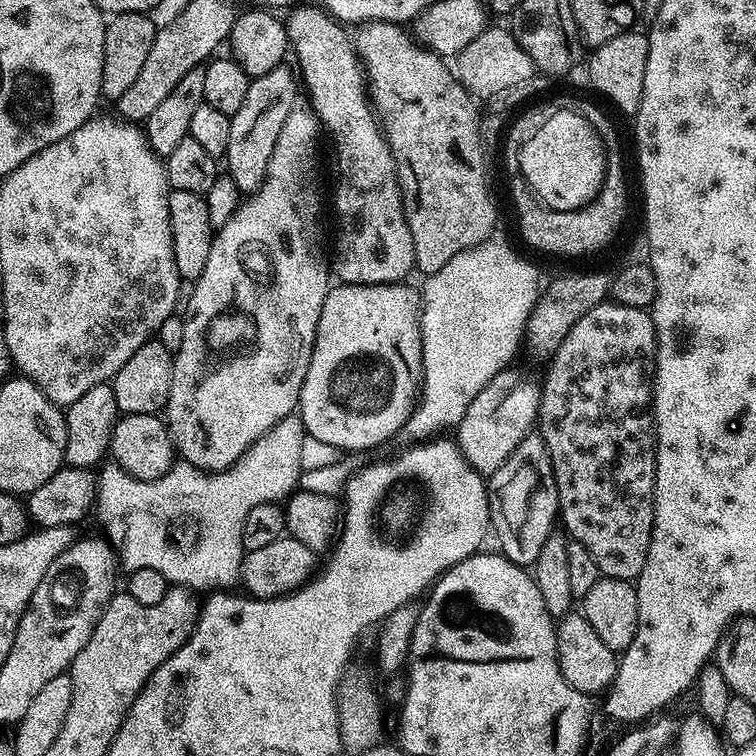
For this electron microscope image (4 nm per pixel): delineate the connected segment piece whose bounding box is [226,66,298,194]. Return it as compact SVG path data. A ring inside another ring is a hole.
M281 66L270 74L249 79L246 99L242 102L242 107L231 116L226 172L240 188L241 193L253 194L264 185L270 156L274 154L274 145L278 142L278 134L282 134L282 126L286 123L295 101L292 99L296 96L298 80L294 72L293 76L288 66Z

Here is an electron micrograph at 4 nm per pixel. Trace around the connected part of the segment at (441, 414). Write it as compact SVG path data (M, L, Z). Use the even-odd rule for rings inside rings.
M497 238L483 240L462 254L454 254L442 270L427 277L422 288L422 307L418 312L418 335L422 338L422 379L418 384L418 399L411 409L406 423L402 426L403 435L412 438L428 438L443 424L459 425L466 414L470 402L502 369L509 367L520 348L520 339L528 331L528 319L537 300L542 295L542 280L536 268L524 256L519 256L508 244Z

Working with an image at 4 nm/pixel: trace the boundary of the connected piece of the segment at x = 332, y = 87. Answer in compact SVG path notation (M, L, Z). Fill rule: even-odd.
M319 7L302 8L287 17L288 42L300 63L303 87L308 87L307 103L319 127L328 131L336 151L336 189L332 192L336 245L332 256L330 252L331 275L335 279L337 276L344 286L399 285L416 268L414 238L410 238L404 213L396 159L370 99L364 62L357 55L356 41L345 25Z

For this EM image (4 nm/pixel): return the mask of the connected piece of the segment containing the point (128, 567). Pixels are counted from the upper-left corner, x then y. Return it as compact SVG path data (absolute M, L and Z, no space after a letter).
M293 414L282 418L282 422L262 434L262 438L258 438L258 442L254 442L254 446L250 446L246 454L224 472L207 473L194 464L177 462L162 478L139 480L115 462L105 463L98 472L94 516L104 527L103 535L114 549L119 567L125 573L139 568L159 570L169 585L191 588L197 593L231 589L232 583L235 585L240 579L240 567L244 561L242 526L246 526L246 514L250 514L254 506L283 501L297 491L305 463L304 439L303 419Z

